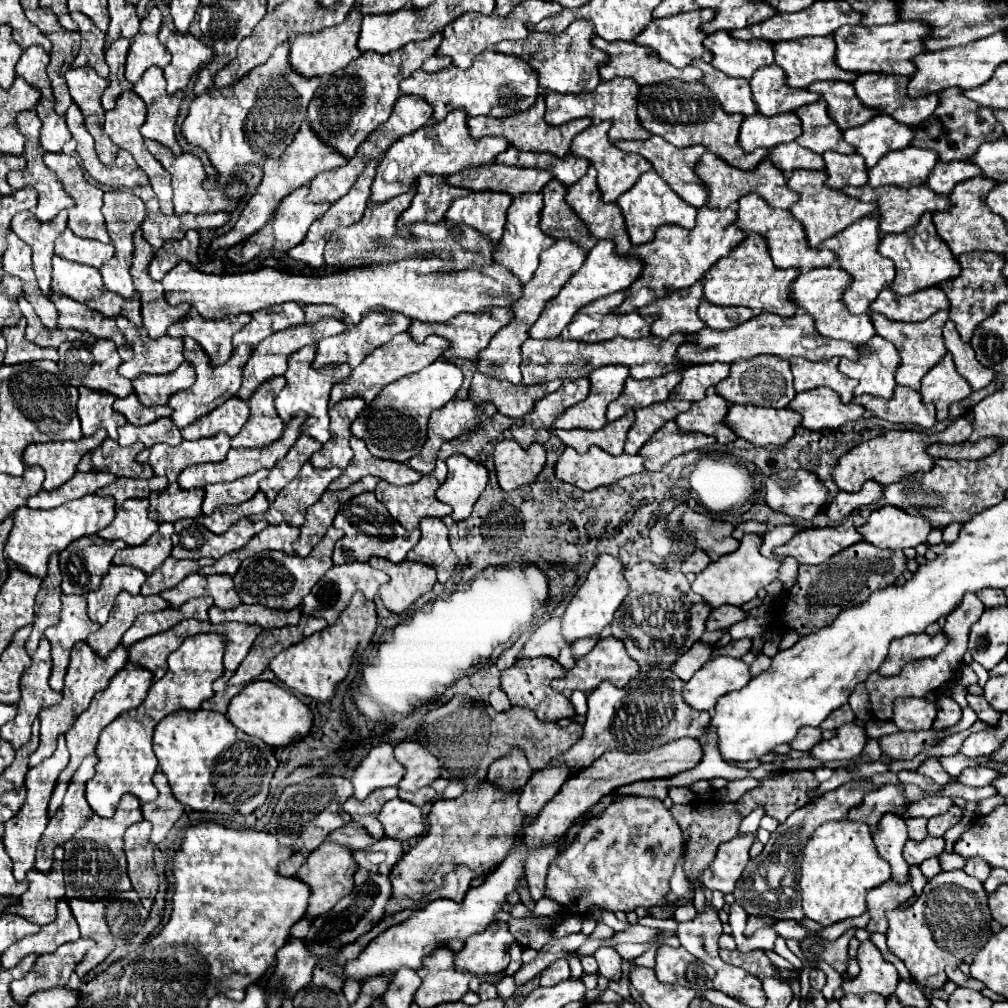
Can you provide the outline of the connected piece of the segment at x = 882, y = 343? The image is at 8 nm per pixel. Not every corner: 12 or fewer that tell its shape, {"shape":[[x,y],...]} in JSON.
{"shape":[[874,336],[858,362],[840,360],[856,394],[892,398],[900,356]]}

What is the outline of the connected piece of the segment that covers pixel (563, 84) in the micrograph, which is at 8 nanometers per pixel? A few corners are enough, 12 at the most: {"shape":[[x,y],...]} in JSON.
{"shape":[[574,20],[548,44],[508,42],[554,92],[590,92],[608,54],[594,24]]}

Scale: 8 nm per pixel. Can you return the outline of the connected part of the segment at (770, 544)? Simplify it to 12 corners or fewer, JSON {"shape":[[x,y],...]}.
{"shape":[[782,525],[768,530],[760,552],[778,558],[774,549],[784,545],[800,528]]}

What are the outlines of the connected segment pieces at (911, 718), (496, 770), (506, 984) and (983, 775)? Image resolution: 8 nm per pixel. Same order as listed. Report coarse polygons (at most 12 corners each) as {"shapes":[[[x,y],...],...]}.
{"shapes":[[[894,700],[892,722],[902,732],[930,730],[936,704]],[[518,750],[496,760],[488,780],[506,792],[520,790],[532,768]],[[512,976],[496,984],[498,998],[508,1000],[516,990]],[[988,766],[964,768],[958,782],[986,786],[998,772]]]}

